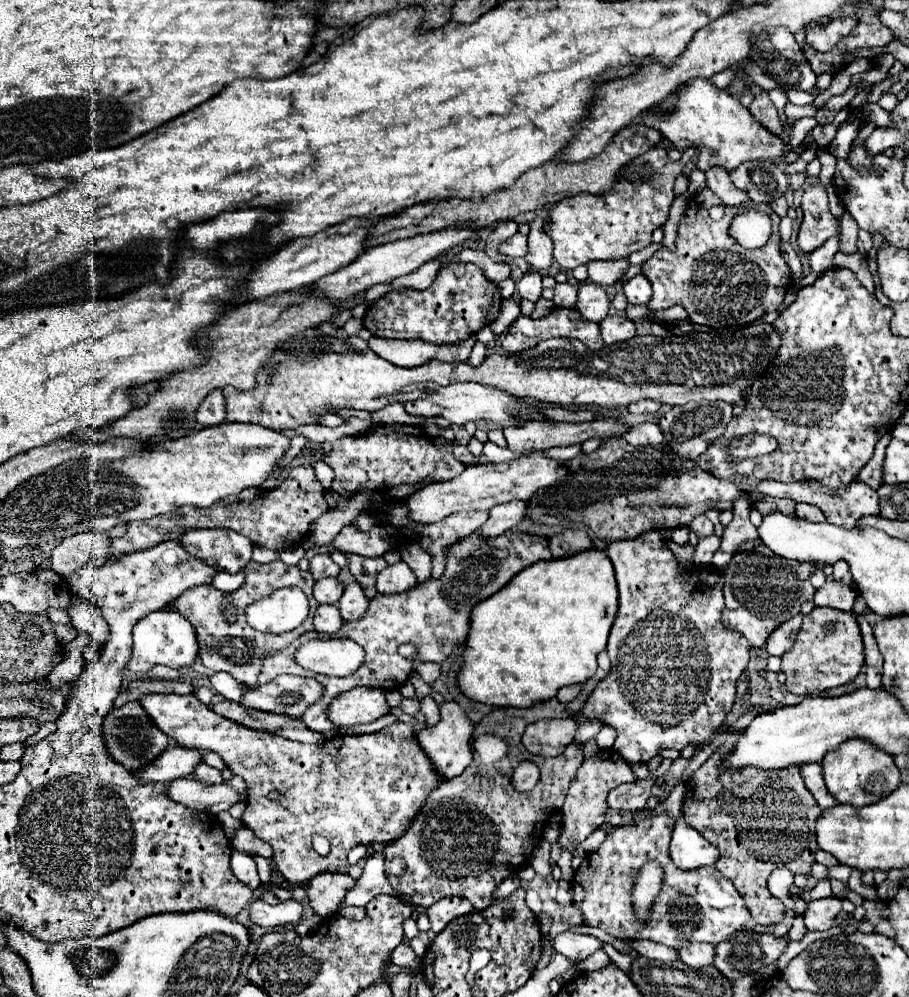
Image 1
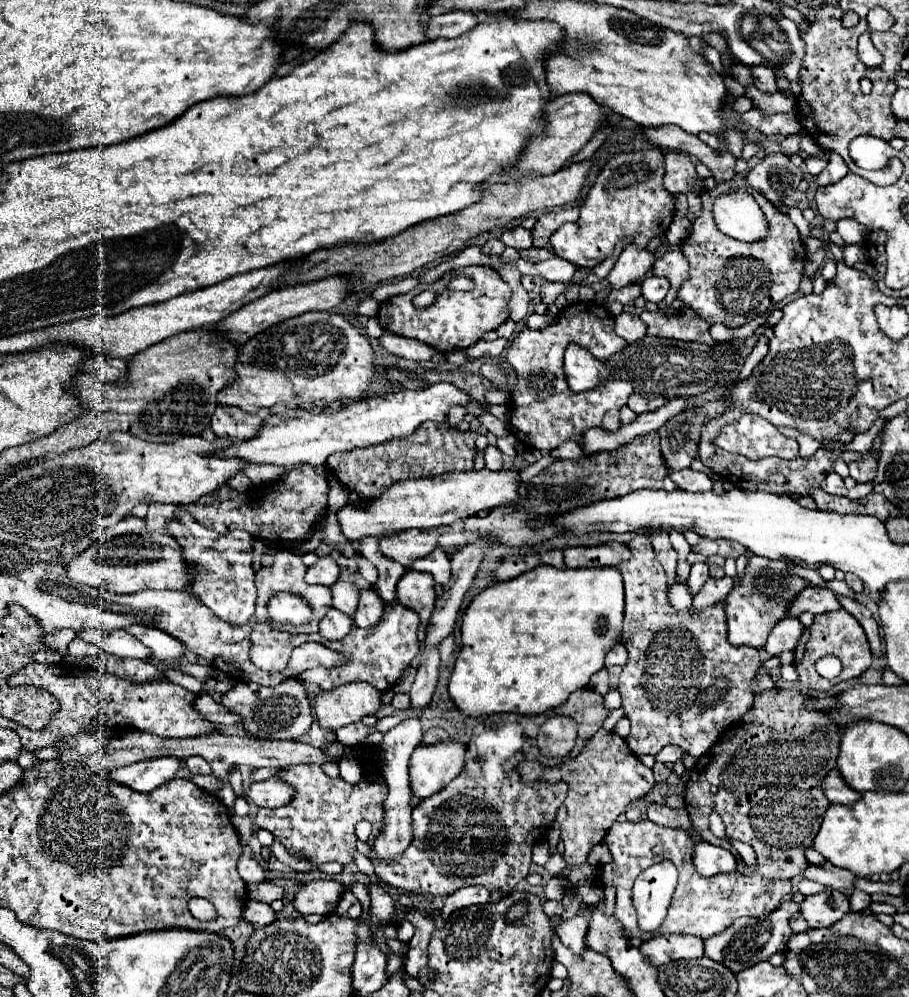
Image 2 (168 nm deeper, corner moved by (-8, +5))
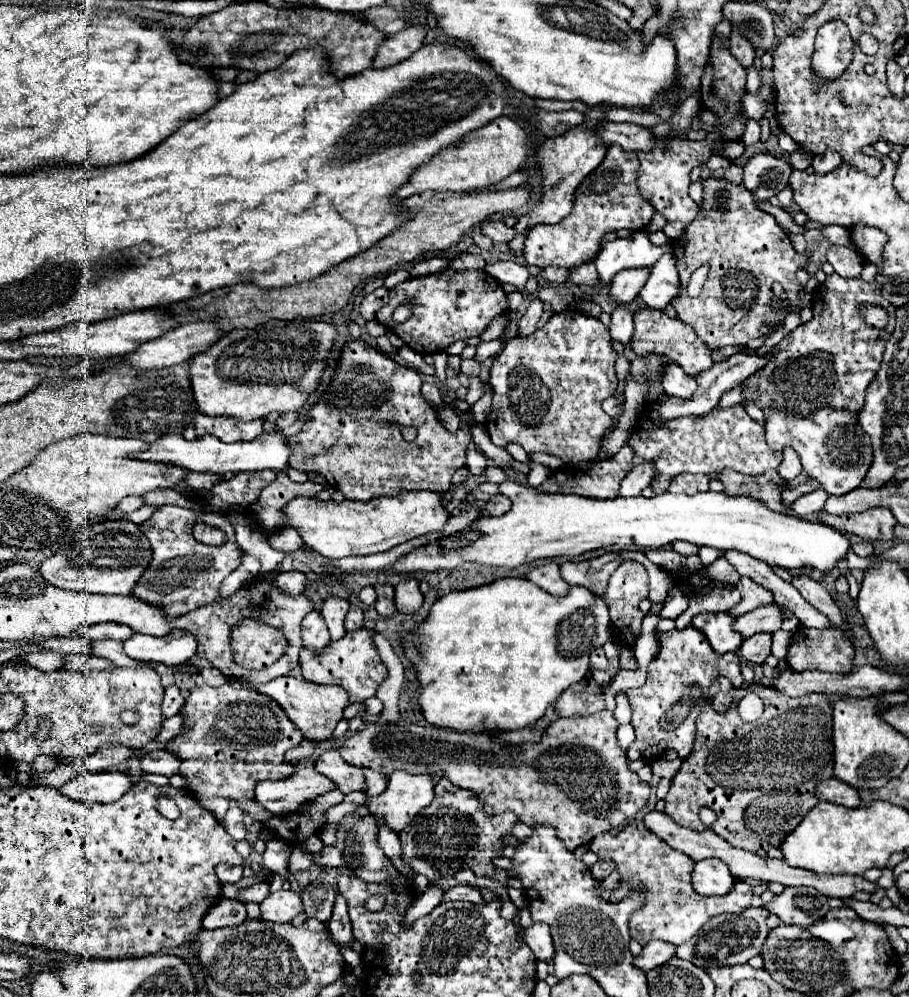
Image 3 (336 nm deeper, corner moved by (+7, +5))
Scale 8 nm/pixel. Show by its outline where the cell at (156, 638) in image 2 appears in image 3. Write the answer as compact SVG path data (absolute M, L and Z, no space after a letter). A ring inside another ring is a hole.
M95 623L95 625L83 625L79 627L79 633L87 639L119 639L125 641L129 639L135 631L131 627L125 627L121 623Z

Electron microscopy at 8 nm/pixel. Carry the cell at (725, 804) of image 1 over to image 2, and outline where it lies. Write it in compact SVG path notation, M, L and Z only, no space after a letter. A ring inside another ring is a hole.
M770 689L754 699L754 707L736 723L732 723L726 733L710 747L708 753L704 753L696 765L692 767L692 775L686 781L686 809L688 815L698 829L698 833L712 845L720 845L720 839L712 835L708 829L708 805L714 805L714 809L720 813L726 835L730 839L738 839L744 843L750 843L756 851L758 865L754 869L748 869L738 859L738 873L750 875L758 873L768 881L776 879L792 879L796 875L802 875L804 869L808 869L806 851L812 847L814 837L820 829L822 817L826 809L830 807L828 799L824 797L820 783L824 775L836 767L838 757L838 745L840 745L840 731L836 727L830 727L828 719L824 719L822 711L806 711L804 699L808 695L800 689ZM712 787L718 787L716 793L712 793Z

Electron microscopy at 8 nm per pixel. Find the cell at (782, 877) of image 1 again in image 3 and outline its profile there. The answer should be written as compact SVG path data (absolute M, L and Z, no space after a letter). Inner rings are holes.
M631 821L617 835L613 833L597 835L591 841L589 849L597 853L599 859L611 859L617 863L617 871L623 877L621 885L615 891L617 901L621 901L621 895L627 895L629 891L647 893L647 901L641 905L641 909L637 909L629 917L631 937L639 945L647 945L653 939L661 939L671 945L681 945L685 939L691 939L693 935L697 935L697 931L703 927L707 919L721 913L739 913L747 909L753 899L751 885L743 881L737 881L733 885L733 891L721 899L709 899L709 897L697 895L691 887L691 871L695 867L695 861L691 861L685 853L671 849L641 821Z

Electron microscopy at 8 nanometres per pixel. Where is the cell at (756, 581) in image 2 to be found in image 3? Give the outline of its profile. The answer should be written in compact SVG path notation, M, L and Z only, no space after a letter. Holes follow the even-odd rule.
M701 613L701 615L693 617L691 625L705 635L705 639L709 641L713 651L717 651L719 655L737 651L739 645L743 643L741 635L737 635L731 629L733 617L729 617L727 613Z

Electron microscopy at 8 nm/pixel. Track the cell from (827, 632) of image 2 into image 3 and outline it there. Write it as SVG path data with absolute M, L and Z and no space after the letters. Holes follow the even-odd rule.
M799 629L789 653L787 663L793 671L827 671L849 673L853 671L855 649L837 629Z

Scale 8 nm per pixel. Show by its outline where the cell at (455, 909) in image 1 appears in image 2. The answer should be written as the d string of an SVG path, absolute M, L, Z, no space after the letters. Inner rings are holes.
M462 887L460 891L448 895L444 907L440 909L442 919L448 919L456 909L460 907L470 907L470 905L480 905L480 903L488 903L490 895L488 889L484 887Z

